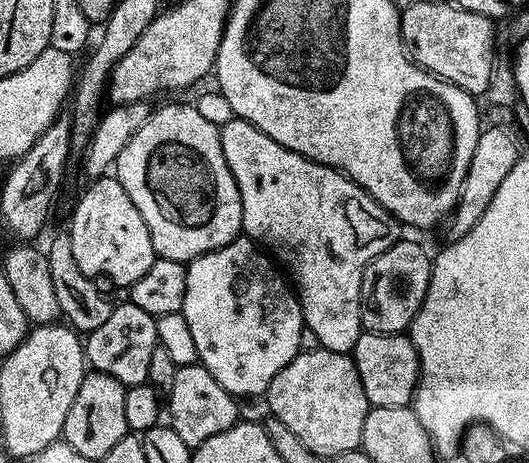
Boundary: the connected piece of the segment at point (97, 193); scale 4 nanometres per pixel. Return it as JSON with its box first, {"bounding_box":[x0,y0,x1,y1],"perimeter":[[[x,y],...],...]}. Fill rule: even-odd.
{"bounding_box":[70,176,157,287],"perimeter":[[[115,176],[98,177],[91,184],[72,213],[70,232],[74,259],[78,259],[78,267],[82,267],[90,278],[109,277],[113,286],[131,287],[146,275],[146,271],[150,271],[150,263],[157,258],[150,231],[142,215],[138,215],[138,207],[134,207],[130,195],[126,195],[122,183]]]}

